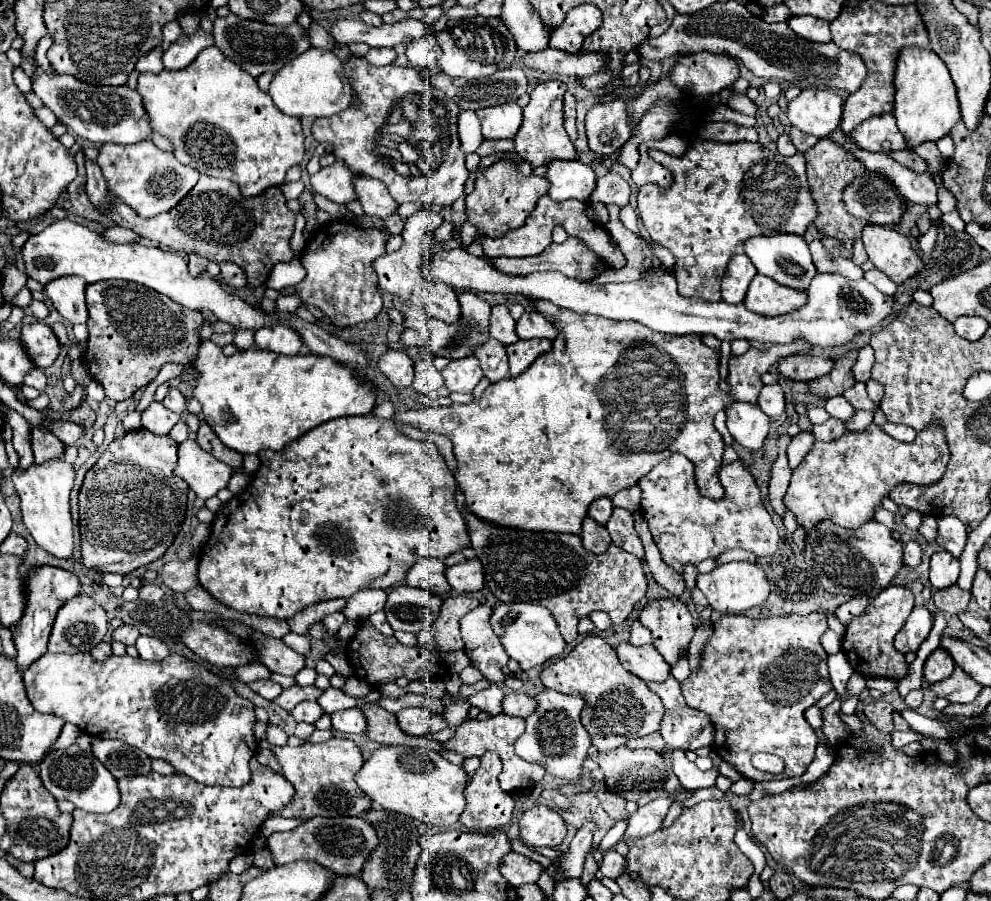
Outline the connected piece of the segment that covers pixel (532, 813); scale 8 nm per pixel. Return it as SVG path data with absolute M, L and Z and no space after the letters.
M541 804L523 812L519 828L521 828L521 840L531 848L541 848L541 846L555 848L567 836L567 826L559 816L559 812Z

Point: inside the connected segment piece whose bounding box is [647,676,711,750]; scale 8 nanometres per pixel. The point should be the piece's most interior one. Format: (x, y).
(680, 722)

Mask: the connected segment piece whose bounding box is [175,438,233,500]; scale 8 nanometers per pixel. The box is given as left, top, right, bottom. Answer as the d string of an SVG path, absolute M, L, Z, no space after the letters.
M187 438L179 444L179 462L175 474L183 478L201 500L207 500L221 488L227 488L233 468L207 454L195 440Z

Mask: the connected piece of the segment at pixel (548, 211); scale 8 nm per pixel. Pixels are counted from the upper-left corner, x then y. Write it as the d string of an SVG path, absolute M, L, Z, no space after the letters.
M549 194L541 196L535 210L529 214L527 224L523 224L521 228L515 228L511 232L507 232L503 238L481 238L481 246L487 258L497 258L497 256L533 256L533 254L541 254L543 248L549 246L551 242L551 230L553 226L563 226L567 230L569 236L577 236L581 238L599 258L601 264L607 268L621 268L625 266L625 256L623 252L609 242L609 234L603 226L597 226L595 222L591 222L585 216L585 208L587 204L579 202L579 200L563 200L563 202L555 202L549 198Z

